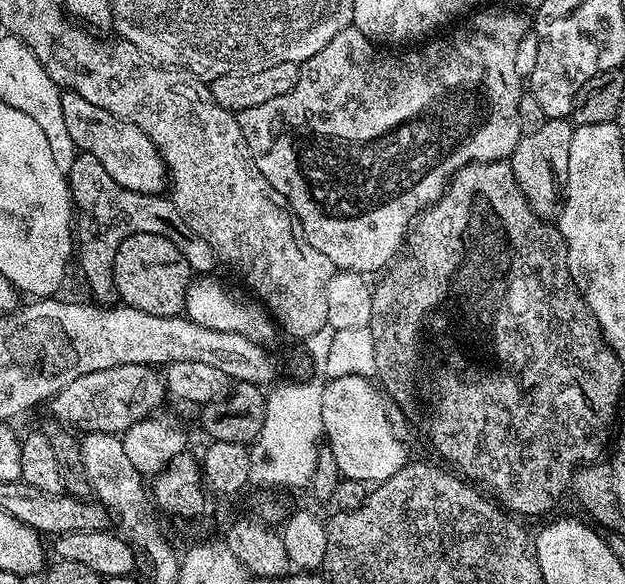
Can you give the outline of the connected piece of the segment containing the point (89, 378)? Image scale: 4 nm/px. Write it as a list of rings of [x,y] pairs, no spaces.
[[[122,364],[104,370],[92,371],[70,381],[64,389],[51,398],[48,408],[57,422],[81,432],[113,433],[126,431],[138,420],[149,418],[166,398],[168,390],[155,366]]]

